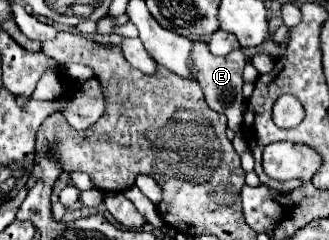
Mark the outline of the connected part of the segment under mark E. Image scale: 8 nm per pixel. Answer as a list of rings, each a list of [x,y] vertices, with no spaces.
[[[194,40],[192,42],[192,52],[190,52],[190,70],[194,78],[198,80],[206,102],[212,110],[226,114],[228,118],[228,128],[238,132],[240,122],[242,122],[242,106],[244,106],[244,96],[242,96],[242,68],[246,64],[248,56],[242,54],[242,50],[232,50],[228,56],[214,56],[208,48],[208,42],[204,40]]]

